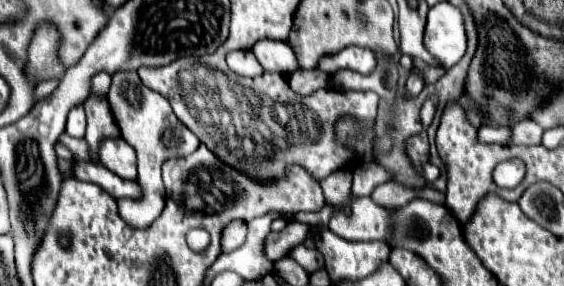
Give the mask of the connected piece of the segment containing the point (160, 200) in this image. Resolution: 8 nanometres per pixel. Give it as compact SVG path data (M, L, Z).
M116 71L112 77L112 87L108 93L108 103L112 109L112 115L116 119L116 125L120 127L122 139L134 147L138 155L138 183L144 189L142 201L130 201L130 199L116 199L118 203L118 215L130 225L130 227L148 227L152 221L156 221L164 209L164 183L161 175L161 166L166 159L176 155L190 155L198 145L198 137L180 121L176 121L176 115L168 103L166 97L160 93L148 89L136 71Z

